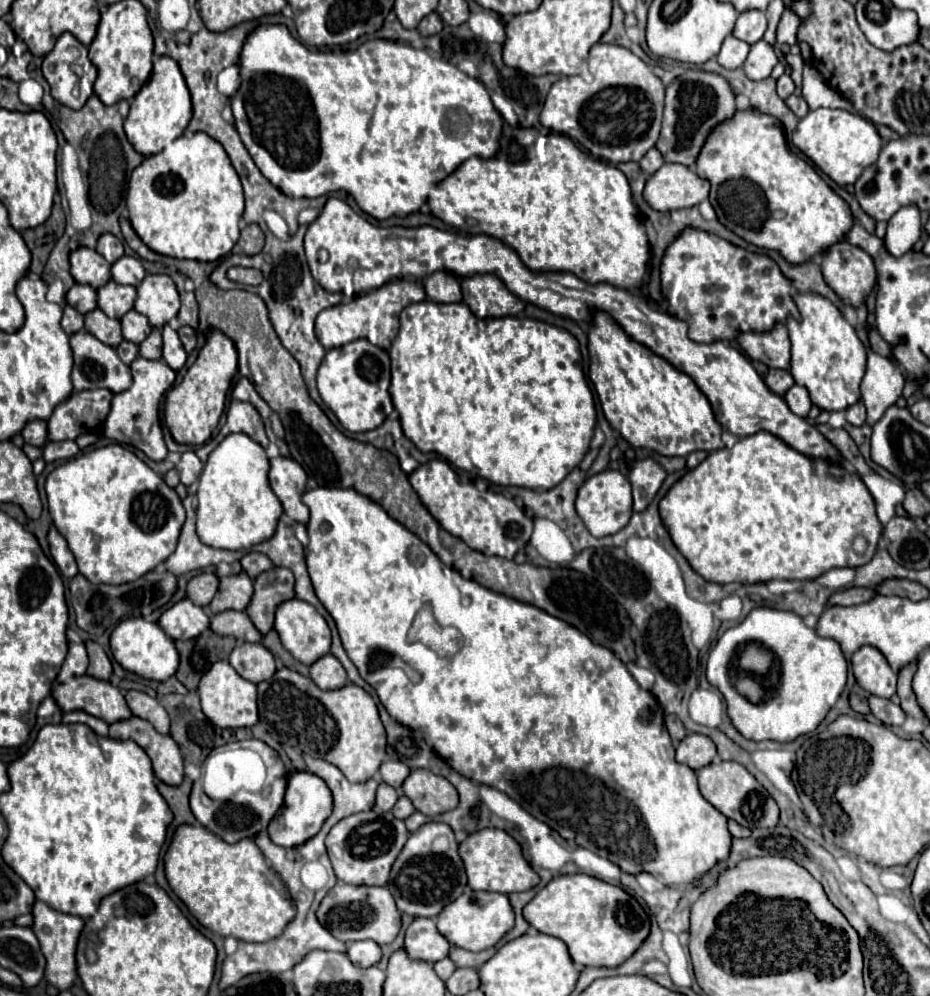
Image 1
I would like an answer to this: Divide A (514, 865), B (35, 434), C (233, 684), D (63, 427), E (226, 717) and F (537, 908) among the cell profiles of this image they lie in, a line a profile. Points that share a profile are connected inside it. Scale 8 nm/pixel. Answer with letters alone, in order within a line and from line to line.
A
B
C E
D
F

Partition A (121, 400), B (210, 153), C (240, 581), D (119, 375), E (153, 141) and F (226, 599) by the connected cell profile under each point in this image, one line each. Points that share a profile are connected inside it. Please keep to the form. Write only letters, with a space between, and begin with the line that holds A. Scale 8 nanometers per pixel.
A
B
C F
D
E

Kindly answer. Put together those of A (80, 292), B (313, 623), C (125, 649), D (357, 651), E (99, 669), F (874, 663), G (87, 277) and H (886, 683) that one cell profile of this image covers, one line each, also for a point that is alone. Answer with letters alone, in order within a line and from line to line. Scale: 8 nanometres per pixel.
A
B
C
D
E
F H
G

